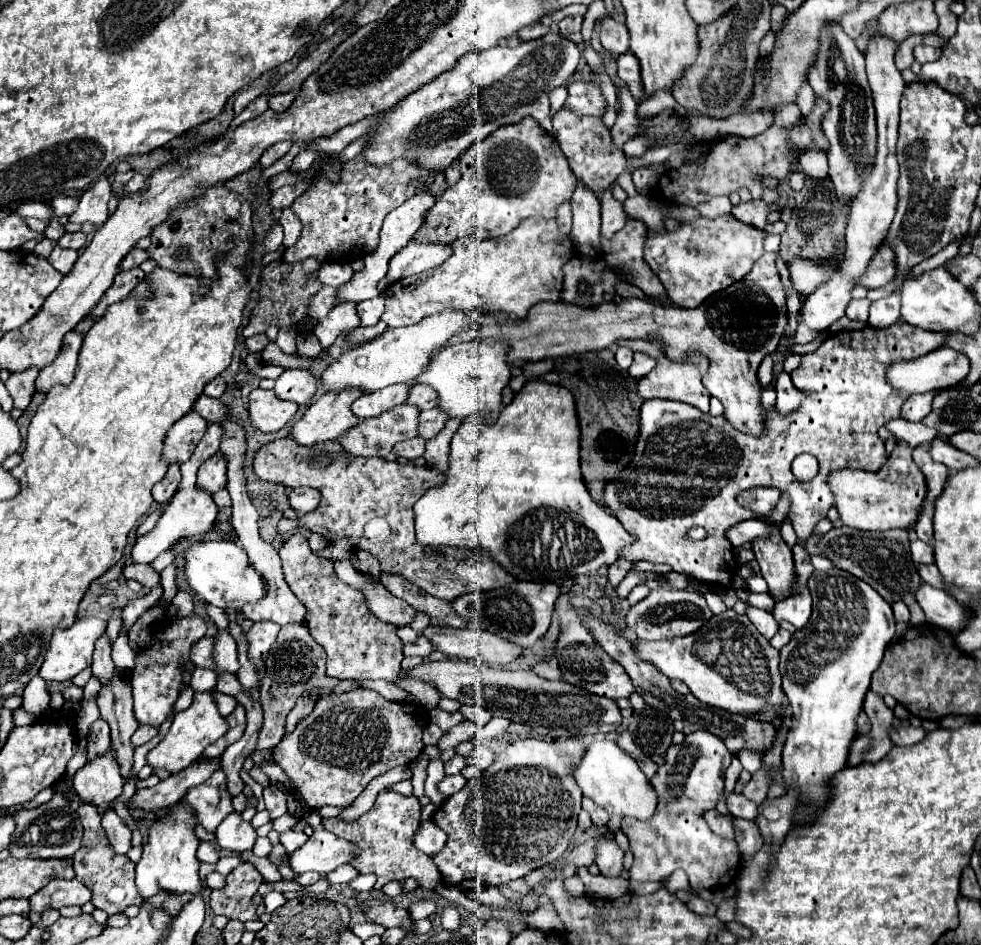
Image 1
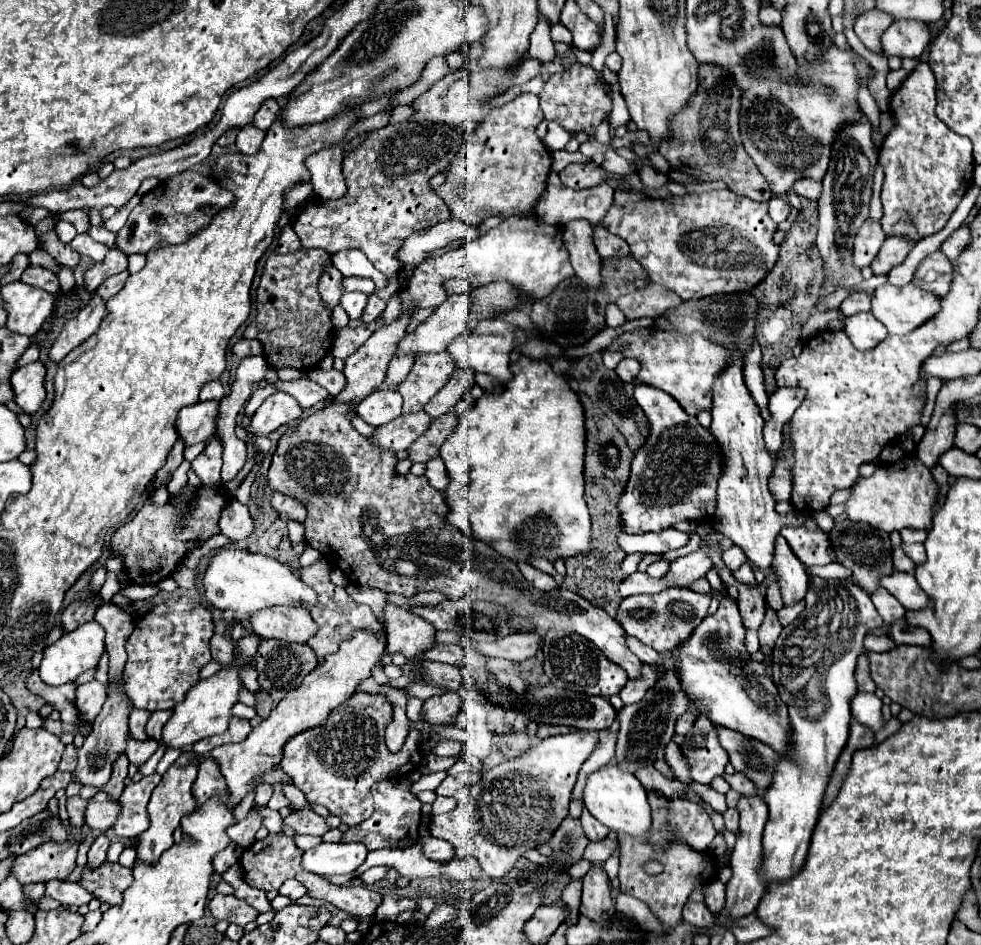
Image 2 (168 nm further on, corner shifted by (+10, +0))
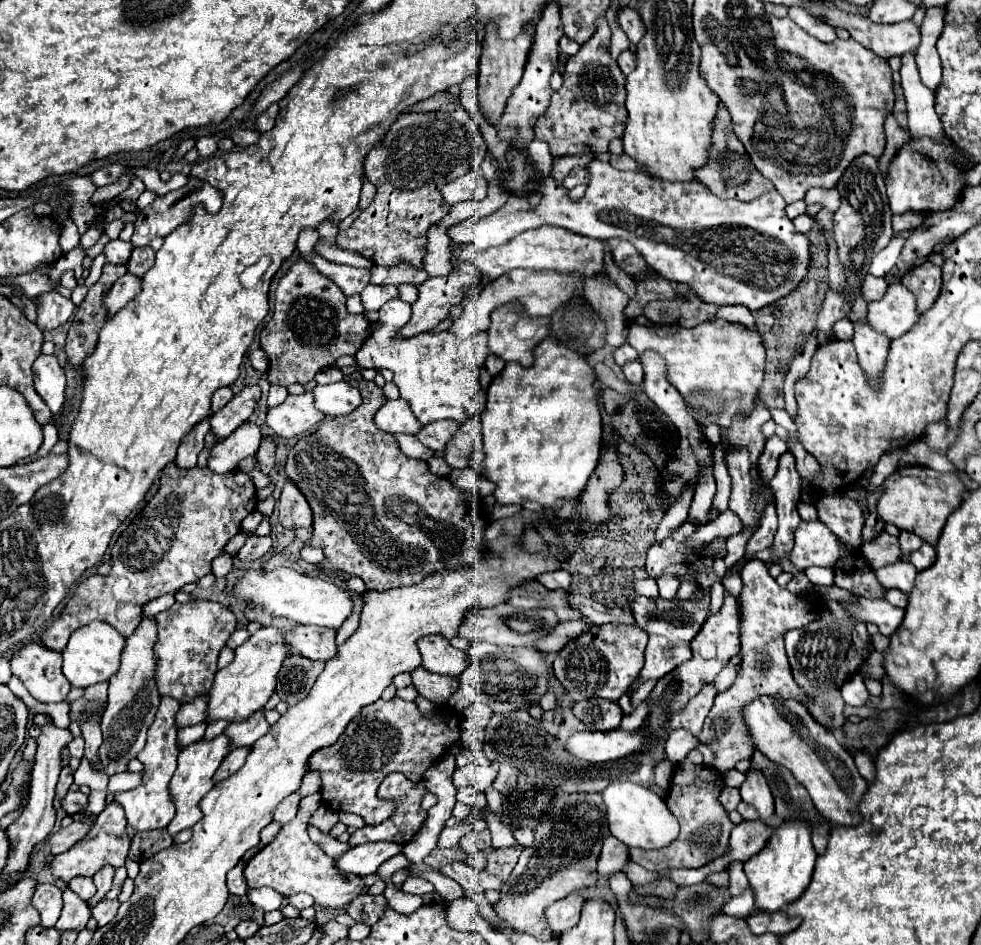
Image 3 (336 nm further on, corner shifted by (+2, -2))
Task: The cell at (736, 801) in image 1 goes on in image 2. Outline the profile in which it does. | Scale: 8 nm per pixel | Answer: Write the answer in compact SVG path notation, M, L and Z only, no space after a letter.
M727 808L723 812L723 818L725 818L725 828L737 834L737 830L739 830L739 814L737 814L737 810L735 808Z

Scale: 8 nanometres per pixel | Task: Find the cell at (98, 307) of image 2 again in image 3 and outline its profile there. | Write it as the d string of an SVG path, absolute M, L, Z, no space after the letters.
M127 272L125 276L121 276L121 278L113 284L111 292L105 296L105 304L107 304L107 308L109 308L109 316L117 314L119 308L123 308L123 306L125 306L129 300L133 300L133 296L137 296L139 292L141 292L141 278L139 278L139 276L131 274L131 272Z

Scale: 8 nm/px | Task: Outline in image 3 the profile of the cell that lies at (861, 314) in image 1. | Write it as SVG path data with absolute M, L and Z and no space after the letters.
M867 274L865 282L863 282L863 296L867 302L873 302L873 300L881 300L881 296L887 292L887 282L885 278L877 278L877 276L871 276Z

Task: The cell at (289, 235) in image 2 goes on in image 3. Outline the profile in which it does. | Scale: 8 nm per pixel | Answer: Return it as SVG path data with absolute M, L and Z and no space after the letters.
M313 252L313 264L327 276L331 278L345 296L351 294L361 294L361 290L369 284L371 272L365 268L355 268L355 266L341 266L341 264L331 264L327 260L323 260L321 256L317 256Z

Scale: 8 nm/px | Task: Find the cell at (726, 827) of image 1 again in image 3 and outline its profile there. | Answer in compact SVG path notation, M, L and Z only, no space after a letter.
M689 758L681 760L675 766L675 774L667 796L667 808L681 824L679 836L669 848L663 850L647 852L641 848L633 848L631 860L651 872L661 872L669 868L701 868L713 862L715 858L725 856L729 848L729 834L735 824L729 820L725 808L719 802L721 790L723 790L723 776L715 768L709 768L707 764L693 764Z

